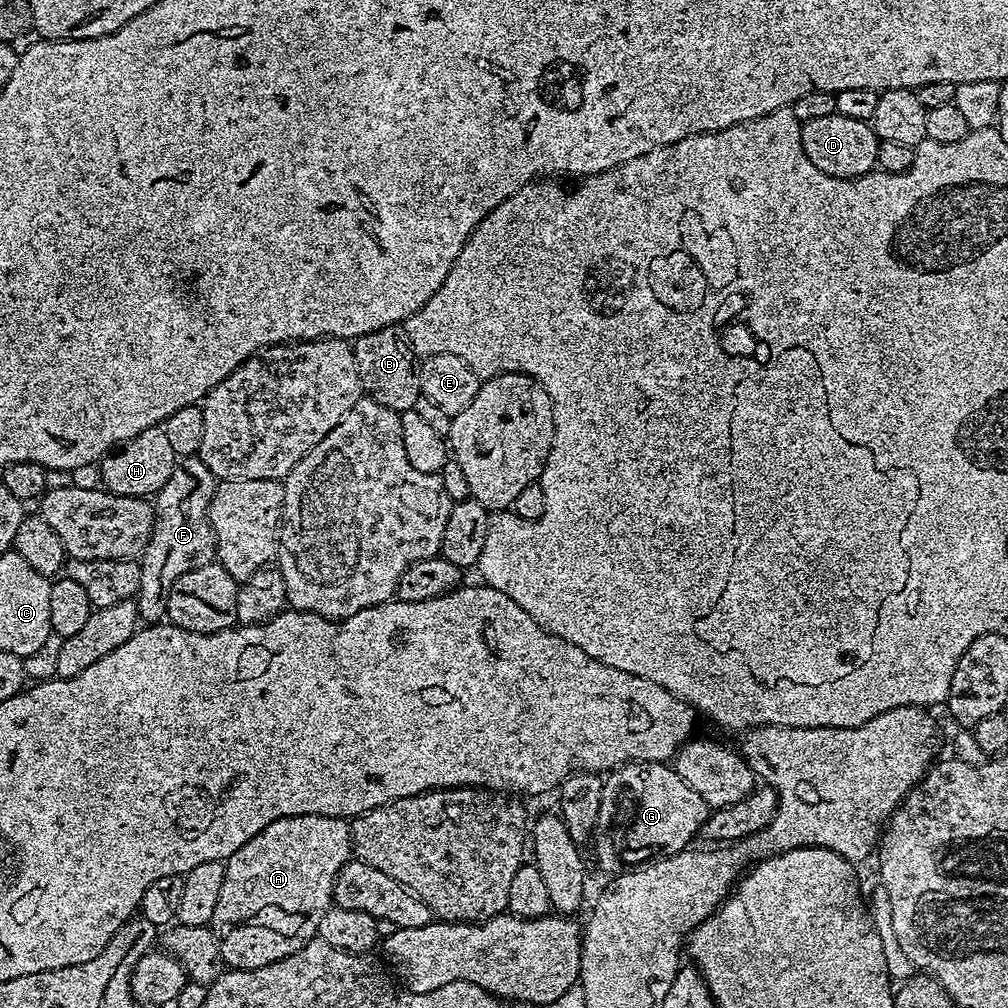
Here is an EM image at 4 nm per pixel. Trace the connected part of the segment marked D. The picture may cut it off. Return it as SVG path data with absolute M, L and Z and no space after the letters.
M826 114L826 118L810 118L799 125L800 137L802 138L802 150L806 150L806 158L818 166L826 174L834 178L846 178L852 180L856 176L865 176L877 167L878 150L881 141L876 136L871 123L858 118L846 118L842 114Z

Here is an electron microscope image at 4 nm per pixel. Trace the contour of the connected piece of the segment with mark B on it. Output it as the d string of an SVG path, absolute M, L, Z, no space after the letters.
M391 324L356 337L352 344L352 353L358 362L360 387L366 393L367 399L399 413L415 409L418 398L422 395L418 357L401 325Z

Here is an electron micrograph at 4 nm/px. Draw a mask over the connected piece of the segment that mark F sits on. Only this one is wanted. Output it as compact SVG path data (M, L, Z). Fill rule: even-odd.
M199 455L177 459L174 474L154 497L156 521L148 544L138 557L140 588L134 597L141 621L159 624L168 615L170 586L190 570L216 560L216 539L208 521L210 502L217 486L216 475L201 462Z

